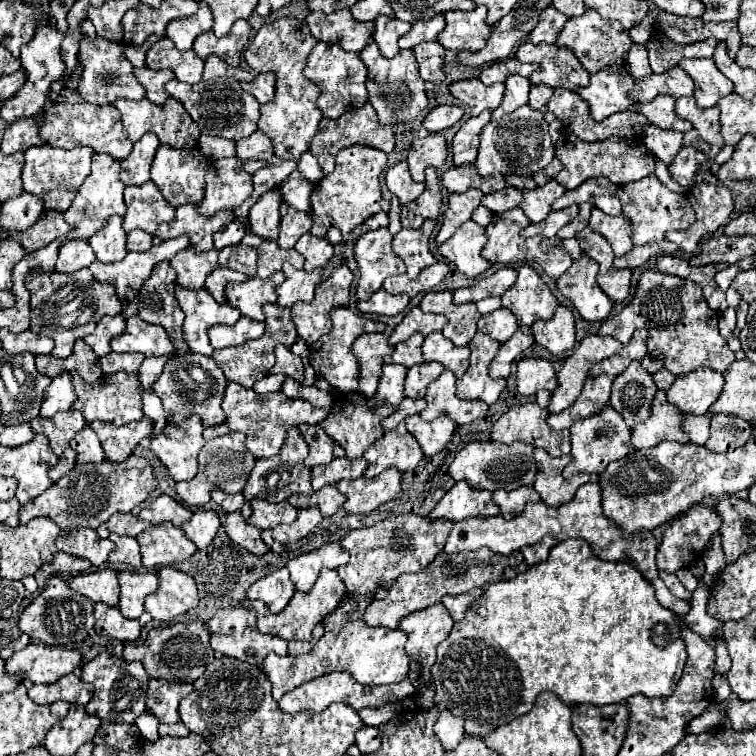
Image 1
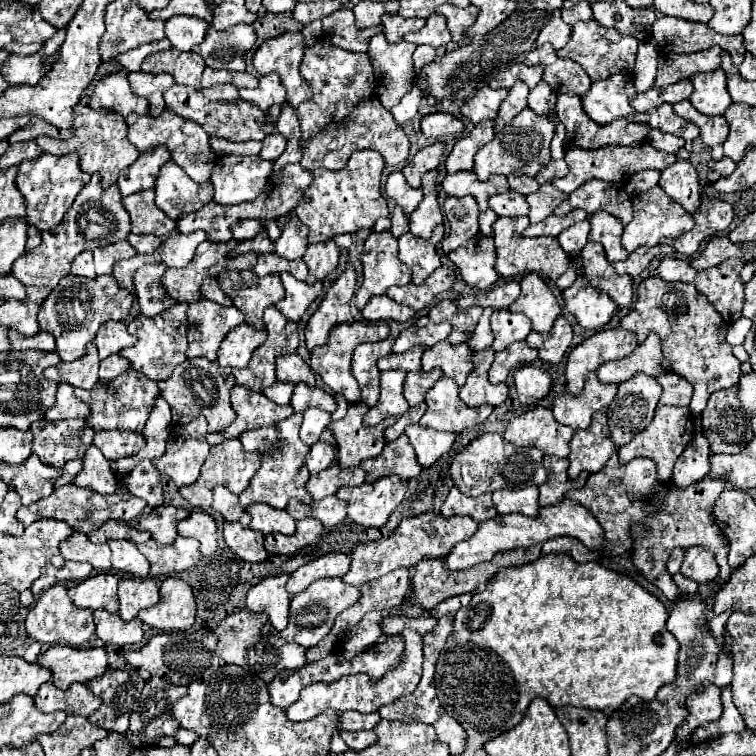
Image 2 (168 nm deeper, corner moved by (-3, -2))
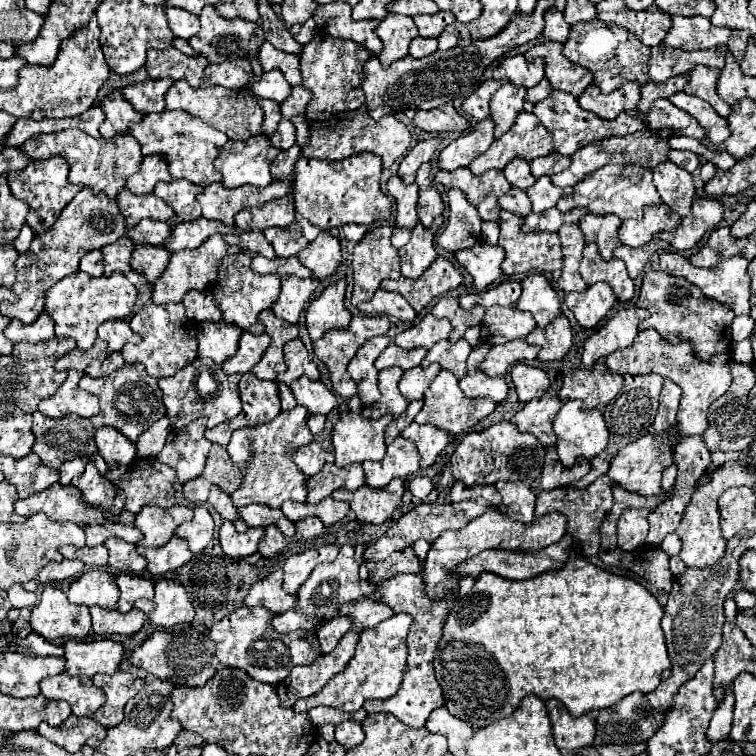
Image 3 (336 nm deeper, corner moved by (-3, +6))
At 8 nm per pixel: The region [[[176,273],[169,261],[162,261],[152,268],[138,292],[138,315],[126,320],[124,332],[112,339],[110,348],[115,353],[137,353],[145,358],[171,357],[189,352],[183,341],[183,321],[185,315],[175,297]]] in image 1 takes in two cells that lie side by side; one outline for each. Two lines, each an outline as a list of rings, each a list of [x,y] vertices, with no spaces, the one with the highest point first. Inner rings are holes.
[[[162,261],[156,264],[152,268],[148,279],[145,279],[138,292],[138,315],[154,325],[160,325],[166,329],[169,336],[171,336],[172,343],[179,348],[179,354],[189,352],[188,346],[183,341],[183,334],[181,328],[183,328],[183,321],[185,321],[185,315],[180,309],[178,300],[175,297],[175,280],[176,273],[171,267],[169,261]]]
[[[139,315],[126,320],[124,332],[110,343],[112,352],[137,353],[145,358],[163,358],[179,354],[179,348],[172,343],[171,336],[160,325],[143,321]]]

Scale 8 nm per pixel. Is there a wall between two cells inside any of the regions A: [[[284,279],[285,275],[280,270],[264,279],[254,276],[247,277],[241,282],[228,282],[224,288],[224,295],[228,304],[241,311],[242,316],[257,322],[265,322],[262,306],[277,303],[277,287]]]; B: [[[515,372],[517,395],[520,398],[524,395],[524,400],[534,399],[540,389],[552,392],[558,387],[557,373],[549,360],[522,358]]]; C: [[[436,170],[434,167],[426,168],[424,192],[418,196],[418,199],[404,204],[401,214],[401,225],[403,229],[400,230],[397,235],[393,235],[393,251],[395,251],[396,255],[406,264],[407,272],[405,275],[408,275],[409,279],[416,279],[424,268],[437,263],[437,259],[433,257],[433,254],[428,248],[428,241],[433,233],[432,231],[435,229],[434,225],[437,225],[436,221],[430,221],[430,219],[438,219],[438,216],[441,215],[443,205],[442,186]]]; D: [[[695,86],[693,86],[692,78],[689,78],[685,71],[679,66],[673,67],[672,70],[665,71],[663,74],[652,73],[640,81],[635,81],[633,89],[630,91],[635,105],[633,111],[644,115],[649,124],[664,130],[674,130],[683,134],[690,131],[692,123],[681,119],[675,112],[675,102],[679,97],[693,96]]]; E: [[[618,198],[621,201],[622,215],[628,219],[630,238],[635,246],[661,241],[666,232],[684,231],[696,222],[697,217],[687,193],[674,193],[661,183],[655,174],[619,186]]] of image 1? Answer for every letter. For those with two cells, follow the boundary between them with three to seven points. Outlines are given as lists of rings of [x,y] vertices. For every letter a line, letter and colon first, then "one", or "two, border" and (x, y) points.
A: one
B: one
C: two, border (429, 219), (426, 219), (418, 228), (403, 228)
D: two, border (676, 98), (669, 94), (658, 94), (648, 102), (635, 103)
E: one

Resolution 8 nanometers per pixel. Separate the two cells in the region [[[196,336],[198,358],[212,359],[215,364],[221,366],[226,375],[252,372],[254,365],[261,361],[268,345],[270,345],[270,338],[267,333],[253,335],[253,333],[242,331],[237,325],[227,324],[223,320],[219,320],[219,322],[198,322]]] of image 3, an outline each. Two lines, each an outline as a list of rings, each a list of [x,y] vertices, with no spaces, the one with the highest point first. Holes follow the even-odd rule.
[[[202,321],[196,326],[198,341],[198,358],[212,359],[222,366],[227,359],[234,357],[238,351],[242,329],[237,325],[219,322]]]
[[[242,331],[237,353],[231,359],[225,360],[221,369],[226,375],[252,372],[254,365],[261,361],[267,351],[268,345],[270,338],[267,333],[253,335]]]

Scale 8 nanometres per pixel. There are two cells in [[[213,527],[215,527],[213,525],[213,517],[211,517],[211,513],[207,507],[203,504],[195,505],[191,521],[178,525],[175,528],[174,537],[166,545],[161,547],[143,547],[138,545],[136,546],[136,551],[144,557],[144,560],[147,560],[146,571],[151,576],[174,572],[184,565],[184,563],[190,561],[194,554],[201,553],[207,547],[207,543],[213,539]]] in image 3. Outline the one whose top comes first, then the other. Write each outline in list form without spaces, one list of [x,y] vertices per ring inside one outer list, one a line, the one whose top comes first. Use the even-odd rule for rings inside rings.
[[[203,504],[195,505],[191,521],[178,525],[174,536],[187,541],[191,554],[198,554],[213,539],[213,527],[213,517],[207,507]]]
[[[174,536],[166,545],[161,547],[138,545],[136,551],[144,557],[144,560],[147,560],[146,571],[151,576],[174,572],[194,556],[188,548],[187,541],[177,536]]]

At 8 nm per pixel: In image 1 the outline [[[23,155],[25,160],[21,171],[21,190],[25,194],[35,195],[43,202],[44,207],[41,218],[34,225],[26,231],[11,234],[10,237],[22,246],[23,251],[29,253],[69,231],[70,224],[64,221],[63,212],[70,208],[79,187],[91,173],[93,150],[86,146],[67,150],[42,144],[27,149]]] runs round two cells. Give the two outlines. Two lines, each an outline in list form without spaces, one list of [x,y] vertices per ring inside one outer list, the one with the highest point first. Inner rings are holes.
[[[42,144],[27,149],[23,155],[25,160],[21,171],[21,190],[25,194],[35,195],[43,202],[41,218],[47,218],[47,214],[52,211],[59,211],[59,213],[67,211],[76,198],[79,187],[91,173],[93,150],[89,150],[86,146],[67,150]]]
[[[52,211],[47,218],[39,218],[28,230],[11,234],[10,237],[29,253],[66,234],[69,228],[70,224],[64,221],[63,213]]]

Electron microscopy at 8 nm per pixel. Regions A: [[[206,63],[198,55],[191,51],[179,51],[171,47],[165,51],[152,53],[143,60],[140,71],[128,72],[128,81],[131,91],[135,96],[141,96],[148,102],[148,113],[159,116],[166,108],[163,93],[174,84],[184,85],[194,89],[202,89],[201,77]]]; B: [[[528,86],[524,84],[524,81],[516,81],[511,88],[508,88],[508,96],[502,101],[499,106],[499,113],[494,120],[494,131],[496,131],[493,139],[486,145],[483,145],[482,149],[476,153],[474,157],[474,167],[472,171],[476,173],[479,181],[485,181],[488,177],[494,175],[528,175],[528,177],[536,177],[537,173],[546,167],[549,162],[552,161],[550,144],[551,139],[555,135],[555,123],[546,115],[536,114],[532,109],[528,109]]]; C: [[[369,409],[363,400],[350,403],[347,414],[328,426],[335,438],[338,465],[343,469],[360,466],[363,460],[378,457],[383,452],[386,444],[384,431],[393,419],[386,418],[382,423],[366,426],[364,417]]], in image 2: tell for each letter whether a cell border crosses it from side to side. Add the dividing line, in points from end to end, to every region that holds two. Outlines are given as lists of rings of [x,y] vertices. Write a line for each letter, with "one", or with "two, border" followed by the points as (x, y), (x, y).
A: two, border (140, 70), (153, 74), (169, 73), (176, 83)
B: two, border (527, 108), (525, 107), (503, 128), (496, 132)
C: one

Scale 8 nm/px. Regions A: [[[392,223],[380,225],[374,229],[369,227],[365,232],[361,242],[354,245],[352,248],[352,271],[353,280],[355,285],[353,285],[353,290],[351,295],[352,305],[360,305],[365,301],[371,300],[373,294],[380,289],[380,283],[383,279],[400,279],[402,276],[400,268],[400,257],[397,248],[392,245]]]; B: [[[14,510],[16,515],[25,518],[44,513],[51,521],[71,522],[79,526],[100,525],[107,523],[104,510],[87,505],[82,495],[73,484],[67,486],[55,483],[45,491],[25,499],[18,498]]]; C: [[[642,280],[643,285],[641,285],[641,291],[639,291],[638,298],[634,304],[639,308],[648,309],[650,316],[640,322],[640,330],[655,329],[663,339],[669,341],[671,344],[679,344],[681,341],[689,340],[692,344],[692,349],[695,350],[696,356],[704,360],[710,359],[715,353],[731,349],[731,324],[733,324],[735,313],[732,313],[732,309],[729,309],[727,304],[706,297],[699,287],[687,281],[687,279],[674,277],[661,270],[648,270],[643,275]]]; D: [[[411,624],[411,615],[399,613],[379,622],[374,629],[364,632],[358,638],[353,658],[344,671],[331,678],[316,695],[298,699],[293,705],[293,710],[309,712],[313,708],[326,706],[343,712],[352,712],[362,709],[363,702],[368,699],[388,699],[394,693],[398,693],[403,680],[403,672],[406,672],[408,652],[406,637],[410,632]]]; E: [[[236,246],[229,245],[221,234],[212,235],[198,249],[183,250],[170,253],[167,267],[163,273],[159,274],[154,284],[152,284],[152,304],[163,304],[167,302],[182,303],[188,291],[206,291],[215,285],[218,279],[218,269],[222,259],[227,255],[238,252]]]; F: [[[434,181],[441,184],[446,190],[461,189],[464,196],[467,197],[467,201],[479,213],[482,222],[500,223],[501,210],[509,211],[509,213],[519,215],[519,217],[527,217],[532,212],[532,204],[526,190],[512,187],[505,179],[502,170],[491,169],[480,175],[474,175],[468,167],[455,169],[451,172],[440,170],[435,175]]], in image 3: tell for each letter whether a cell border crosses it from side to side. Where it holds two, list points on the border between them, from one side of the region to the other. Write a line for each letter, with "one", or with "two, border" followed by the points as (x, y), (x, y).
A: one
B: one
C: one
D: one
E: one
F: two, border (512, 188), (497, 200), (502, 209)

